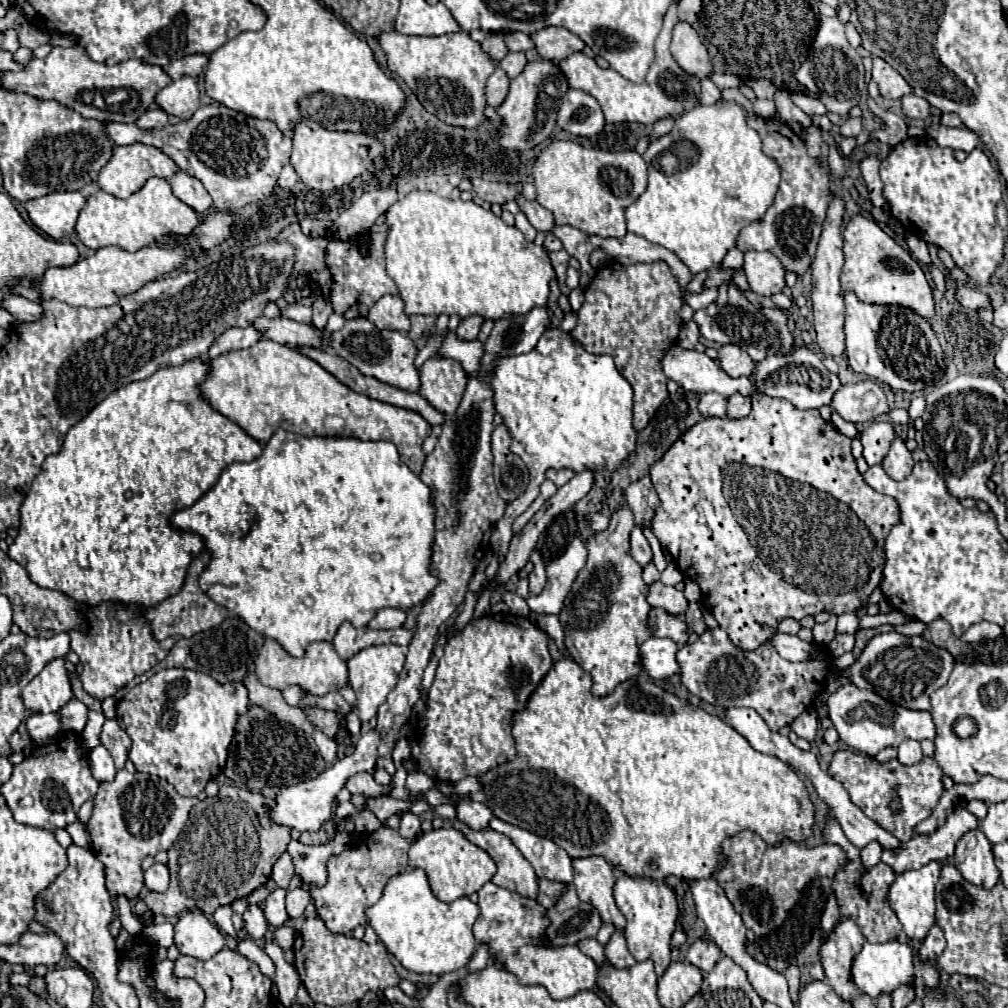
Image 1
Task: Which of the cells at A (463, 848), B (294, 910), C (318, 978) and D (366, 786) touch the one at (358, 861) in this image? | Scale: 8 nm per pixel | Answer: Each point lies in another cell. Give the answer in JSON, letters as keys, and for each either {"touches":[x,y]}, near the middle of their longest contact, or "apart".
{"A":{"touches":[407,855]},"B":{"touches":[310,893]},"C":{"touches":[329,929]},"D":"apart"}

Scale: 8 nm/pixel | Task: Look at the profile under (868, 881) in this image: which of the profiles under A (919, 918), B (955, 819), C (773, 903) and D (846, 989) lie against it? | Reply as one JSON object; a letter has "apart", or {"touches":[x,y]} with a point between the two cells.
{"A":{"touches":[893,909]},"B":{"touches":[890,866]},"C":{"touches":[845,856]},"D":{"touches":[857,925]}}

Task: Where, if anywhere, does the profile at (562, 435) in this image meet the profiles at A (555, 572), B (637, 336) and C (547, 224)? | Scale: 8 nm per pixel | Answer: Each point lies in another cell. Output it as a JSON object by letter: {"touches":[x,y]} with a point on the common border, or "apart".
{"A":"apart","B":{"touches":[616,368]},"C":"apart"}

